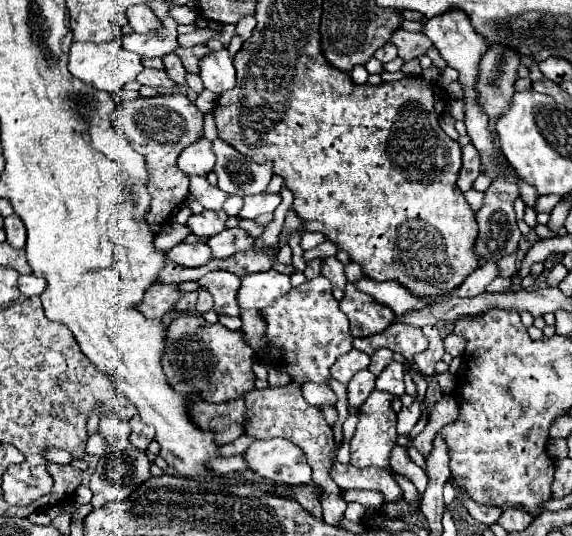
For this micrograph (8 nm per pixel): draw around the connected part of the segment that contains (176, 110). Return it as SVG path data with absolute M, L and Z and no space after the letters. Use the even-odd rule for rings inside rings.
M164 94L154 98L138 98L132 102L120 102L114 114L116 126L126 134L130 146L146 158L150 170L148 190L152 196L152 208L146 220L150 224L164 224L188 196L188 176L178 168L178 154L204 136L202 112L182 94Z

